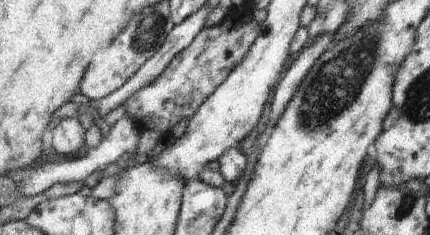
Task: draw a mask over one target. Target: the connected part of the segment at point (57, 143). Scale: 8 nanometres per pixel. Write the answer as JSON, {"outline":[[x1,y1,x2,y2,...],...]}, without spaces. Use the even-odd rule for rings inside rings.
{"outline":[[77,115,60,119,53,130,52,147,62,156,76,156,85,150,85,130]]}

